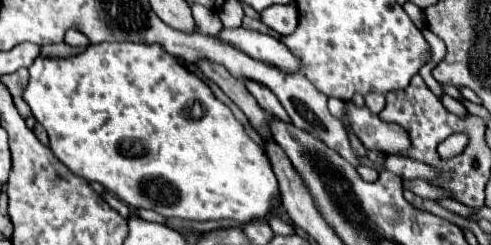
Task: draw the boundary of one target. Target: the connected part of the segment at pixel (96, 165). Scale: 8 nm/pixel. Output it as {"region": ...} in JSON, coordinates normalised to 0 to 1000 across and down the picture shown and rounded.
{"region":[[[208,176],[208,184],[183,184],[175,208],[147,224],[147,233],[77,233],[61,273],[61,331],[45,380],[45,404],[57,420],[65,469],[77,502],[90,510],[102,608],[114,649],[122,649],[151,714],[163,714],[179,739],[200,739],[216,763],[216,780],[228,780],[244,820],[261,829],[273,853],[310,853],[334,886],[367,886],[383,902],[428,902],[428,894],[481,894],[489,910],[509,910],[517,894],[534,894],[546,878],[550,845],[558,837],[558,804],[566,796],[566,747],[554,706],[546,641],[534,624],[534,608],[497,543],[497,518],[489,494],[473,469],[473,453],[436,396],[428,355],[407,331],[395,298],[387,298],[375,265],[363,257],[363,241],[326,184],[289,184],[289,176]]]}

